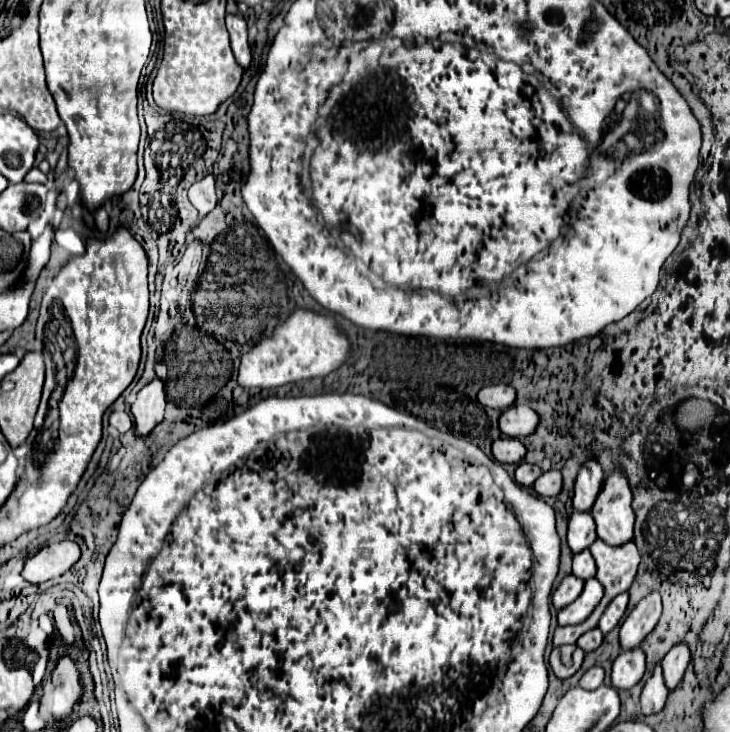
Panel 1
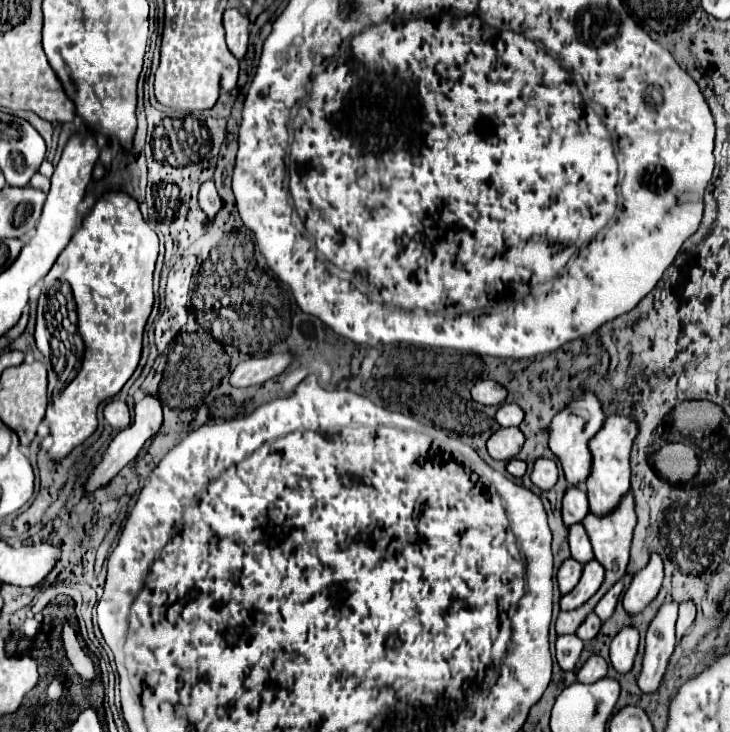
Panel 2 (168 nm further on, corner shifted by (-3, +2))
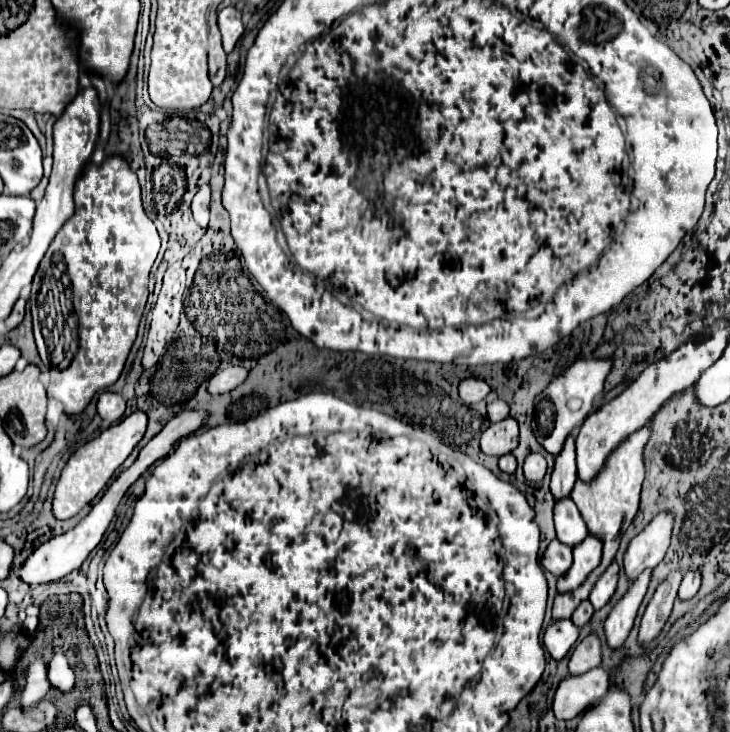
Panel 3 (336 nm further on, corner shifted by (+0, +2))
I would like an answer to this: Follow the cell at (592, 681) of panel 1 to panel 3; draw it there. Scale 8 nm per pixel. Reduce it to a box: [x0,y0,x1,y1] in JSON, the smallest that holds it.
[569,635,601,675]

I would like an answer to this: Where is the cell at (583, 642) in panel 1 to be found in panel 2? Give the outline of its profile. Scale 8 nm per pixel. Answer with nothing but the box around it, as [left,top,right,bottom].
[576,613,602,641]

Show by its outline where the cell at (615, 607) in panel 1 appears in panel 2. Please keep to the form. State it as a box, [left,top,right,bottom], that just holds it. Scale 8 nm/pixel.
[594,581,622,621]

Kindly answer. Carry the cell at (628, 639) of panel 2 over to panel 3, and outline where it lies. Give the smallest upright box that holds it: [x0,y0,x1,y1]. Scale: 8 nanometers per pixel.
[605,571,651,649]

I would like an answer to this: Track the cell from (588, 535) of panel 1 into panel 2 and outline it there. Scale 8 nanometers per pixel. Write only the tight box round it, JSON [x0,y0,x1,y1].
[562,485,590,527]

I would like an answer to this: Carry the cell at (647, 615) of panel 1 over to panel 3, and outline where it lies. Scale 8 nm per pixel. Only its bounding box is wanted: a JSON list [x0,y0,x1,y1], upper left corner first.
[625,513,673,583]

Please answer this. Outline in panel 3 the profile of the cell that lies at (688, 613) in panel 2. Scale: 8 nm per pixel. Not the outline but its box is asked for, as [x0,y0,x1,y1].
[677,571,701,601]

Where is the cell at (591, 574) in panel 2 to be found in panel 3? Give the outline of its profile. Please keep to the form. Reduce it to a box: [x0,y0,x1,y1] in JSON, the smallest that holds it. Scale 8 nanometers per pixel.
[557,535,601,591]

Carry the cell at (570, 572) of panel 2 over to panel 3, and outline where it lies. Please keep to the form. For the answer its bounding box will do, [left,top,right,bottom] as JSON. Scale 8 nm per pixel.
[541,539,573,577]

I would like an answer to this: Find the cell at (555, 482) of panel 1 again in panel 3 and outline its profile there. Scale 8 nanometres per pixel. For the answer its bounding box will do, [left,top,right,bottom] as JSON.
[523,453,547,481]

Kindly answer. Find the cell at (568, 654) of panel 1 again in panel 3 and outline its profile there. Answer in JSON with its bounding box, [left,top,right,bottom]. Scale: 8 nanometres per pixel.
[543,619,579,661]

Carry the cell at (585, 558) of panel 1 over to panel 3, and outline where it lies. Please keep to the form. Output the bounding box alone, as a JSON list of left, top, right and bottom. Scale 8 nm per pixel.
[555,499,587,547]

